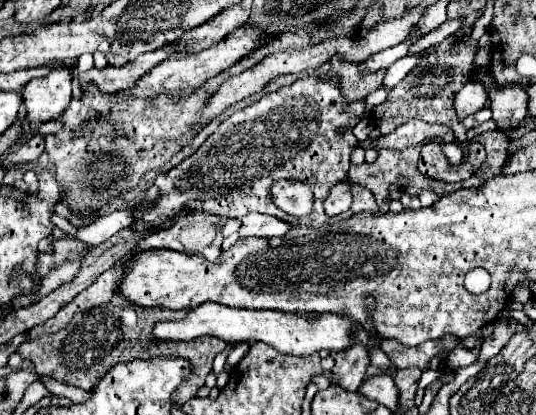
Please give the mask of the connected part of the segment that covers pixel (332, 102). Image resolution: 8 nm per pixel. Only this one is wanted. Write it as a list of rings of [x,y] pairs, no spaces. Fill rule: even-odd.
[[[302,77],[296,83],[282,87],[274,93],[264,93],[260,101],[250,103],[248,107],[232,113],[202,145],[196,153],[186,157],[182,163],[172,167],[166,173],[160,173],[154,181],[154,185],[146,191],[142,205],[136,213],[136,231],[144,231],[150,227],[160,227],[160,223],[166,223],[168,219],[174,219],[184,209],[188,211],[206,211],[218,217],[244,217],[246,213],[264,213],[264,215],[276,215],[278,207],[272,201],[270,187],[278,179],[298,179],[310,185],[314,193],[314,209],[306,217],[292,217],[288,215],[286,221],[292,221],[294,225],[310,225],[316,223],[314,215],[324,215],[320,221],[328,221],[330,217],[322,213],[322,201],[328,197],[330,189],[342,181],[348,179],[348,167],[350,167],[350,151],[358,145],[358,139],[354,137],[352,129],[354,125],[364,119],[366,115],[366,103],[364,99],[348,103],[340,91],[342,81],[340,77]]]

